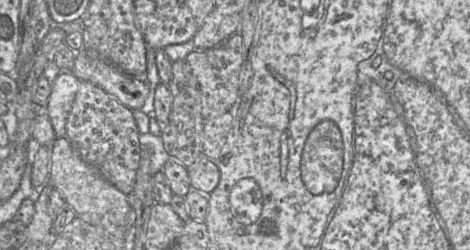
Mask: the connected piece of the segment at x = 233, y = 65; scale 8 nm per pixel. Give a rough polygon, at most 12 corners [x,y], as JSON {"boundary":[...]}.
{"boundary":[[234,33],[185,59],[204,121],[239,100],[244,42]]}

